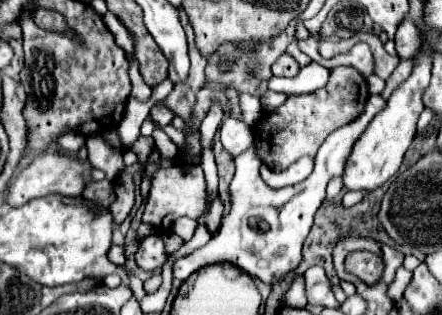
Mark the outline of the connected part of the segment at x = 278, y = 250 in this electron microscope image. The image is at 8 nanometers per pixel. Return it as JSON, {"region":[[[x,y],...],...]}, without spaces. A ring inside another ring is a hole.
{"region":[[[371,95],[365,103],[363,113],[355,121],[343,125],[341,129],[333,131],[333,135],[329,135],[325,139],[325,143],[321,145],[321,149],[315,157],[317,165],[315,165],[313,173],[303,183],[297,183],[295,187],[287,187],[283,191],[269,189],[259,175],[259,159],[255,153],[255,147],[251,147],[245,153],[241,153],[239,157],[235,157],[235,175],[229,185],[231,209],[223,217],[219,233],[213,235],[205,247],[193,251],[187,257],[177,259],[173,265],[173,277],[184,281],[201,265],[213,265],[213,263],[227,261],[227,263],[233,263],[233,265],[245,269],[245,273],[249,273],[251,277],[259,277],[267,285],[273,285],[287,271],[295,269],[301,261],[301,247],[313,225],[313,215],[319,209],[321,201],[325,199],[327,181],[333,175],[341,175],[341,171],[345,167],[345,155],[349,155],[349,147],[353,147],[355,139],[361,137],[361,133],[367,129],[369,121],[385,107],[385,103],[387,101],[381,95]],[[255,215],[269,217],[269,225],[271,225],[269,233],[253,233],[253,229],[249,227],[249,217],[255,217]]]}

